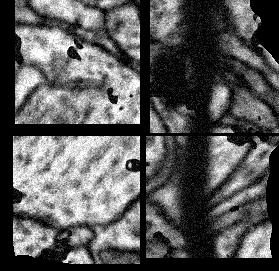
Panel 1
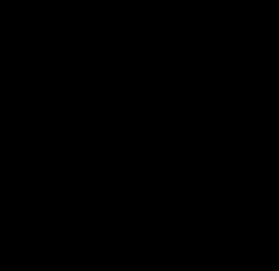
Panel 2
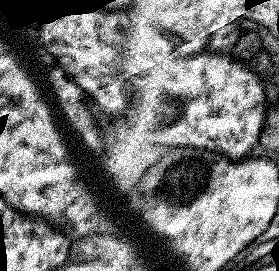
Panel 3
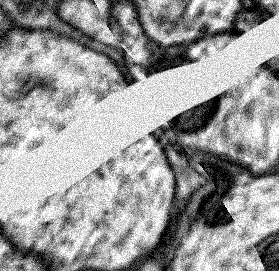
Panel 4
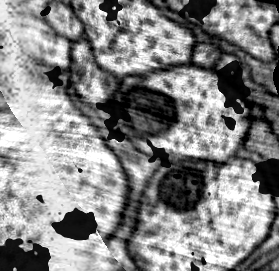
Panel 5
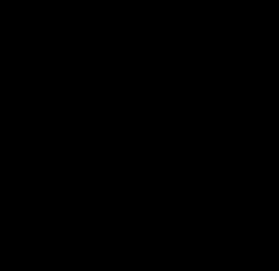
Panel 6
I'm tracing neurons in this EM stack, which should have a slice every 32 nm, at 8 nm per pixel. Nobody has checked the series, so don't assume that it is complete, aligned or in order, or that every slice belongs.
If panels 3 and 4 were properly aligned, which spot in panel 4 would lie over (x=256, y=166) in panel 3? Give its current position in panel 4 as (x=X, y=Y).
(x=275, y=181)

